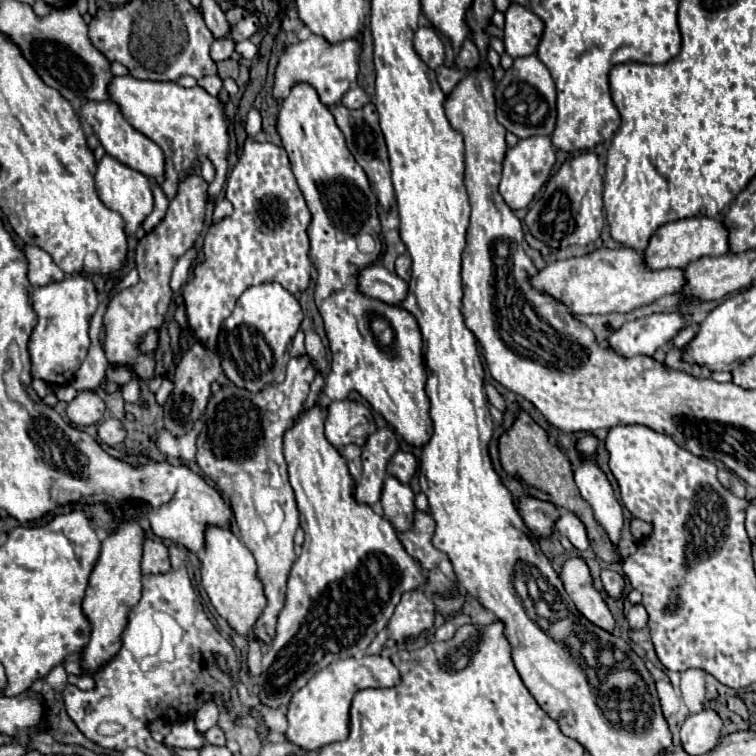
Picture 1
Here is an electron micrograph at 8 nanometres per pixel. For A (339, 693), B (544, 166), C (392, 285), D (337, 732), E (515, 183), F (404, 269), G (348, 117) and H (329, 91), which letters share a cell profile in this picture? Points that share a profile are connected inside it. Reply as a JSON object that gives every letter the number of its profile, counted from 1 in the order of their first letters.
{"A":1,"B":2,"C":3,"D":1,"E":2,"F":4,"G":5,"H":6}

